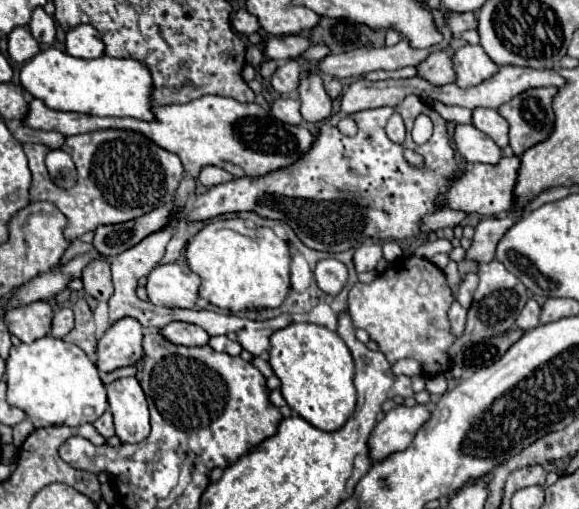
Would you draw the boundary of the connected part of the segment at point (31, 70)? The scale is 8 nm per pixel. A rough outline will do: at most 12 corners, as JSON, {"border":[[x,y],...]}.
{"border":[[32,56],[20,84],[52,110],[152,120],[138,60]]}

